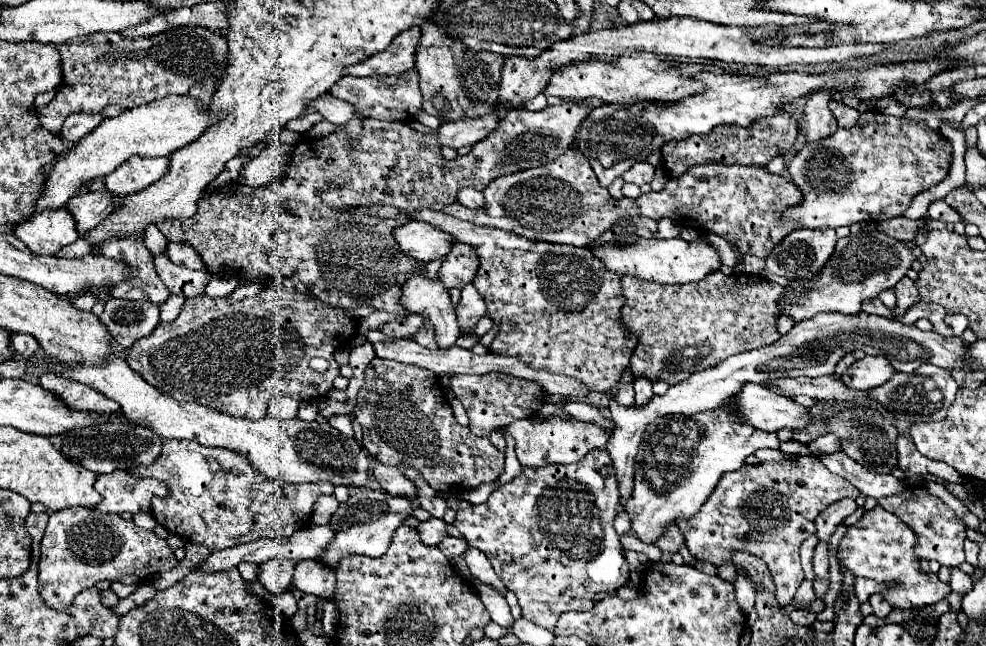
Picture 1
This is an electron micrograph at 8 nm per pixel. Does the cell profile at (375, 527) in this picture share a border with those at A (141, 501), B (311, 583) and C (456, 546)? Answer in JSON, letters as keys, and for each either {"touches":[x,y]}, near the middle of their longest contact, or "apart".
{"A":"apart","B":{"touches":[324,564]},"C":"apart"}

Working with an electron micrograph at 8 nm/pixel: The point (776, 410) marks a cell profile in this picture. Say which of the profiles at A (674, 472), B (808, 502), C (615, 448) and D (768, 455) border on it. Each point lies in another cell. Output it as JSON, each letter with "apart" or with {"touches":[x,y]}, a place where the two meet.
{"A":{"touches":[750,423]},"B":"apart","C":{"touches":[749,382]},"D":"apart"}

